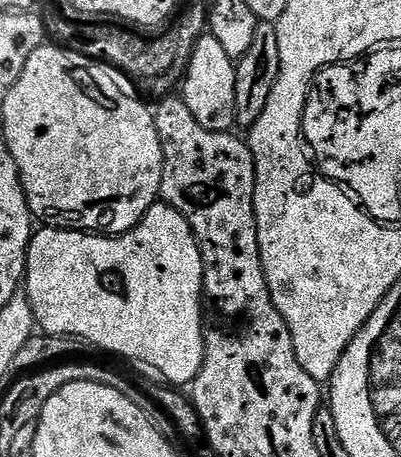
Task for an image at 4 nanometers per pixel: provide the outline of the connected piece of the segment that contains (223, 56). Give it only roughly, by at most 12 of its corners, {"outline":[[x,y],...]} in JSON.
{"outline":[[208,32],[179,96],[211,132],[236,123],[238,63]]}

